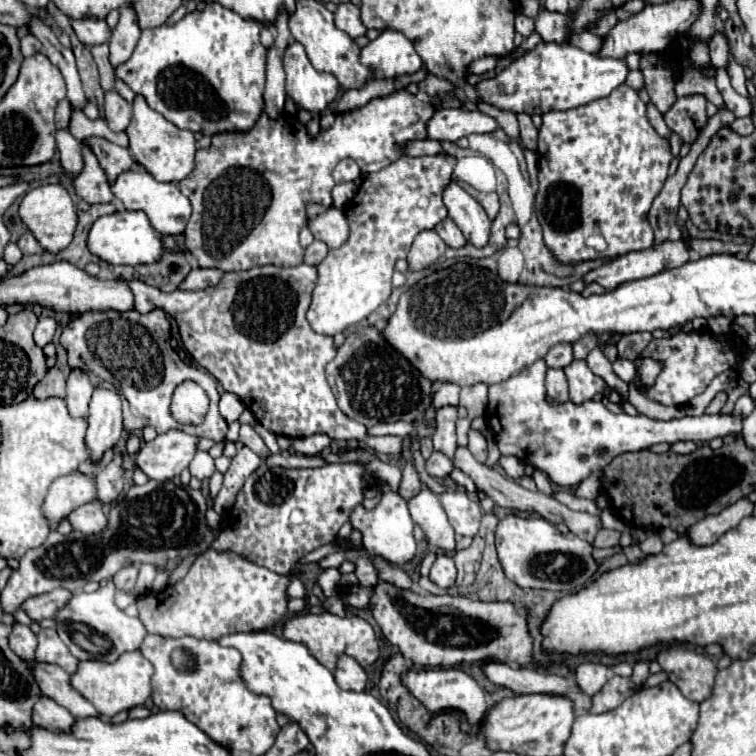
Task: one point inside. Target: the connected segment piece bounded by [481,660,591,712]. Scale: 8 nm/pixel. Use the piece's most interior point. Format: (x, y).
(521, 680)

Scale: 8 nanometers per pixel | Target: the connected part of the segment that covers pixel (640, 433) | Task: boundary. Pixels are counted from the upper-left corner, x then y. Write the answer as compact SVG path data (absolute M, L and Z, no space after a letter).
M537 360L517 376L505 382L489 386L489 408L487 424L497 438L497 446L503 456L515 456L523 464L543 470L553 484L569 486L583 482L593 472L605 468L615 456L625 452L639 452L659 442L711 442L713 438L723 438L727 434L741 436L743 418L739 416L685 416L681 420L653 420L643 414L629 416L625 412L613 414L603 402L587 400L585 404L547 400L545 392L545 360Z

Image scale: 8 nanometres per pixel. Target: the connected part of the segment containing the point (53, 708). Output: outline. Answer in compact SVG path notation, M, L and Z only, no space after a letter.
M43 696L33 706L33 722L51 732L71 732L71 726L75 724L75 716L71 716L71 712L59 706L55 700Z

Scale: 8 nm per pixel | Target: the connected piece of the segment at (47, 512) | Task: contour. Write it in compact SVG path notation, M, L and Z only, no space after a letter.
M69 474L57 478L45 496L43 504L43 516L49 524L49 530L55 530L59 522L69 518L69 512L73 508L79 508L81 504L95 500L95 480L93 476L85 474Z

